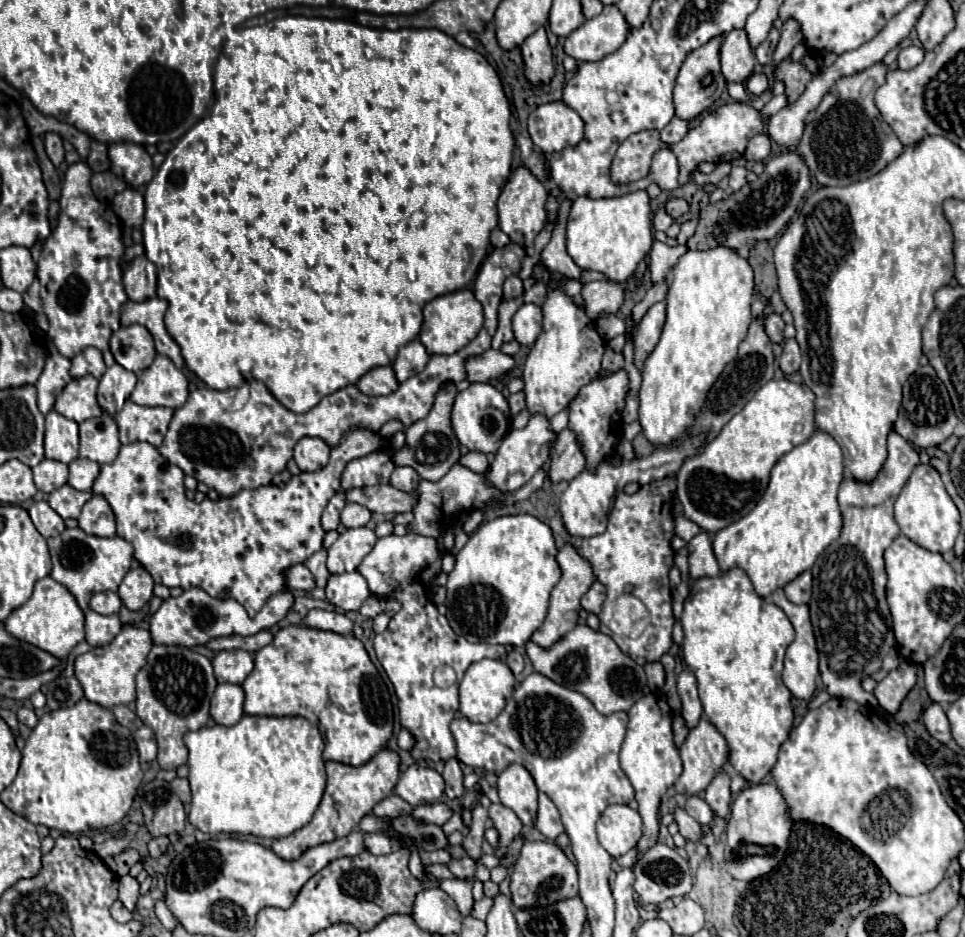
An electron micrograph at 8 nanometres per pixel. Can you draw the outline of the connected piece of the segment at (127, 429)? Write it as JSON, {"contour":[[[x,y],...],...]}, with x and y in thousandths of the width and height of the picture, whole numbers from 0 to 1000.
{"contour":[[[131,427],[126,438],[122,438],[118,444],[124,457],[124,472],[135,474],[151,470],[158,476],[166,476],[174,459],[178,440],[180,440],[178,435],[170,433],[153,435],[153,433],[143,433],[137,427]]]}

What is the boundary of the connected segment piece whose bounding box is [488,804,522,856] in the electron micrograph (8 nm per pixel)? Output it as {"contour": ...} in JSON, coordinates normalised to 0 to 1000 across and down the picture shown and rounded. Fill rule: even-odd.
{"contour":[[[510,858],[506,862],[506,871],[510,873],[512,877],[512,884],[518,888],[518,905],[516,905],[516,914],[522,914],[524,911],[524,905],[526,901],[539,890],[541,886],[541,877],[539,873],[522,858]]]}

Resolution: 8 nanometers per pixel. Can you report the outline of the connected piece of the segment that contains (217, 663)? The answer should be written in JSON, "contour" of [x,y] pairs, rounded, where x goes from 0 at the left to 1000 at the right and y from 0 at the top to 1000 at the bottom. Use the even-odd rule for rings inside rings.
{"contour":[[[230,694],[220,704],[224,726],[251,730],[263,713],[263,700],[255,694]]]}

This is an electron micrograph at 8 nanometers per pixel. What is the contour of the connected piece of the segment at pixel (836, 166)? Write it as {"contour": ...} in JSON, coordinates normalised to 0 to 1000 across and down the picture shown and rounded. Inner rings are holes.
{"contour":[[[908,66],[902,75],[873,81],[848,111],[846,124],[835,134],[829,149],[829,164],[852,199],[879,199],[897,192],[916,181],[937,162],[935,152],[906,113],[906,98],[918,88],[918,77],[920,70]]]}

